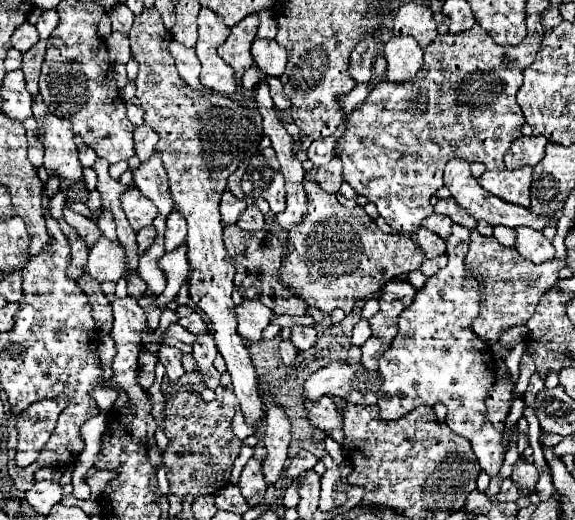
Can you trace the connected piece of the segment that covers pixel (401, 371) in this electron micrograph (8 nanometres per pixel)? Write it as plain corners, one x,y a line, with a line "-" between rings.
455,223
451,225
451,235
445,239
447,245
447,267
441,269
437,275
429,277
425,287
415,295
415,301
411,307
407,307
401,313
399,319
399,333
391,343
391,349
385,351
379,359
379,375
383,377
381,391
377,391
377,405
379,405
379,415
381,419
401,419
403,415
411,413
419,405
433,405
441,401
447,407
447,419
445,423
459,435
467,437
473,453
477,455
477,461
481,469
489,475
495,477
503,465
505,457
505,447
503,447
503,433
497,431
491,421
487,419
487,407
485,397
489,387
493,385
495,379
495,359
491,351
487,349
485,341
477,339
473,331
469,329
469,323
479,315
479,297
481,297
481,285
475,279
465,277
465,255
469,249
469,229
457,227

